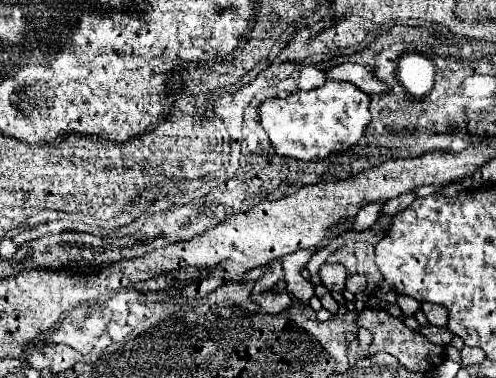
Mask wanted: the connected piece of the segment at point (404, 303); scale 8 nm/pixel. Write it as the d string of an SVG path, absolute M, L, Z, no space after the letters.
M398 296L398 306L400 306L400 310L402 310L404 316L412 316L412 314L420 308L420 304L414 302L414 300L408 298L408 296Z

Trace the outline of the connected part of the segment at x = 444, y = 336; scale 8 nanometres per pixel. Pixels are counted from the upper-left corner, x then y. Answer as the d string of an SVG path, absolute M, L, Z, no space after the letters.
M424 326L420 328L420 332L434 344L442 344L446 346L452 340L452 332L448 332L448 328L438 328L438 326Z

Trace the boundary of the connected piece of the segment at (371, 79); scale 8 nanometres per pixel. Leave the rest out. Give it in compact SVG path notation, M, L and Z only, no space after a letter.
M344 62L332 70L326 72L328 80L342 80L342 82L350 82L356 88L360 88L366 94L384 94L388 88L382 80L378 80L366 66L362 64L350 64Z

